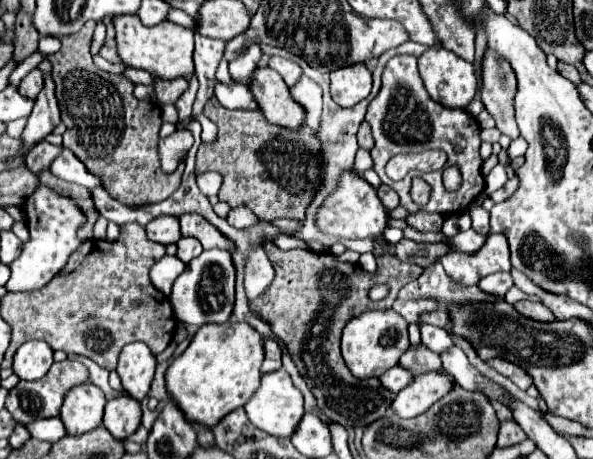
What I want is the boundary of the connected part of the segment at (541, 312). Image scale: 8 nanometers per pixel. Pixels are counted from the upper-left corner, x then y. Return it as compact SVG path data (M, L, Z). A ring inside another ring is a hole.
M519 300L519 302L515 302L513 306L515 306L515 310L517 310L519 314L523 314L523 316L527 316L527 318L531 318L531 320L549 322L549 320L553 320L553 318L555 318L555 316L553 316L553 312L551 312L547 306L543 306L541 302Z

